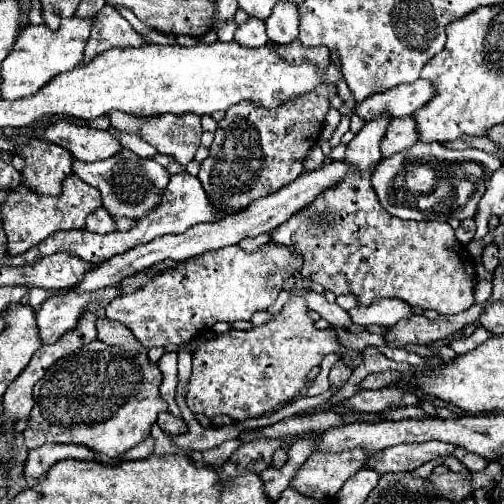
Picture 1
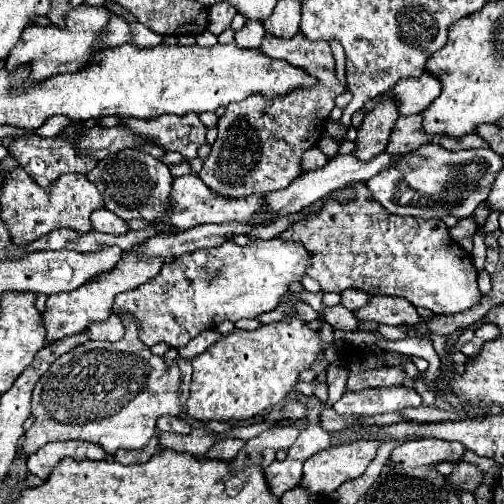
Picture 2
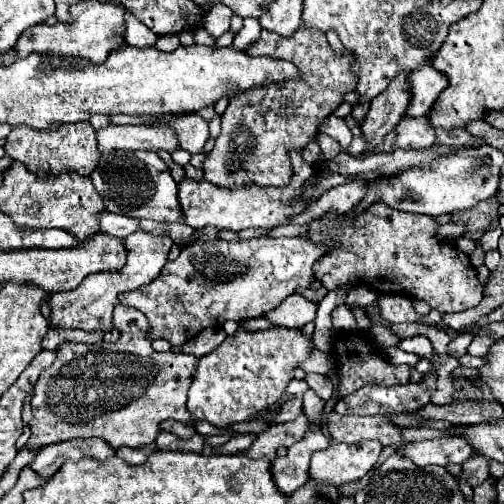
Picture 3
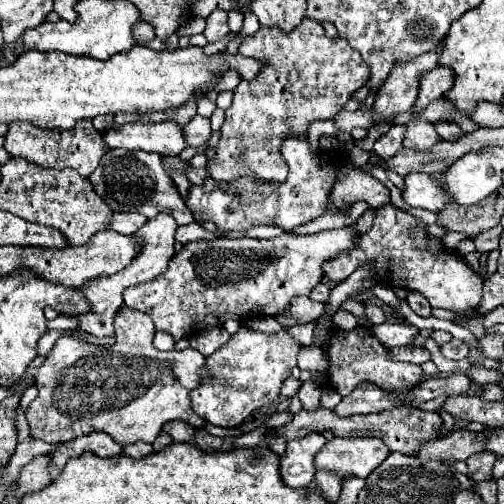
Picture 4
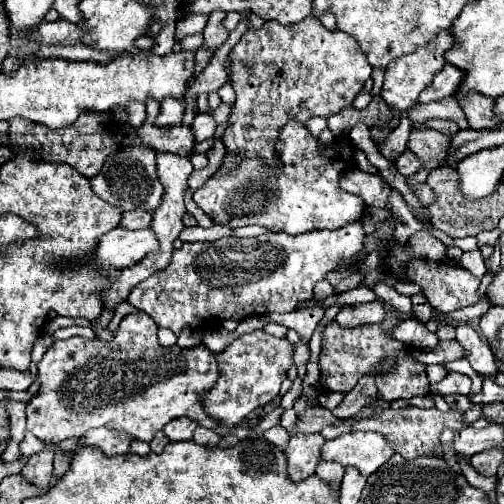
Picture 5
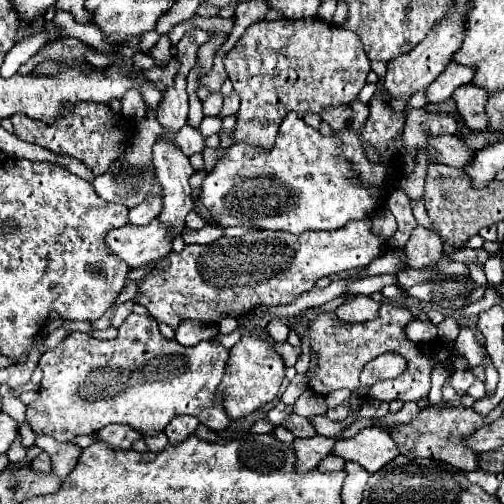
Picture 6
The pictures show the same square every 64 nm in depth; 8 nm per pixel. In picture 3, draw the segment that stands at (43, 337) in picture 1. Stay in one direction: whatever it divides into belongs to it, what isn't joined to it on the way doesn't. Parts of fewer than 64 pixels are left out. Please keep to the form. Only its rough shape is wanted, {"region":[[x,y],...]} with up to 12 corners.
{"region":[[136,230],[122,270],[52,294],[52,330],[112,330],[118,294],[152,282],[172,240]]}

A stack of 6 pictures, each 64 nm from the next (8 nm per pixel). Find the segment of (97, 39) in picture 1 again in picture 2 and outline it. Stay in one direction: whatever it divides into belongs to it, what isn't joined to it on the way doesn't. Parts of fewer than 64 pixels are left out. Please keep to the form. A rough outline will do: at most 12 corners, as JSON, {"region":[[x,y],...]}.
{"region":[[112,16],[96,40],[100,48],[132,42],[130,26]]}

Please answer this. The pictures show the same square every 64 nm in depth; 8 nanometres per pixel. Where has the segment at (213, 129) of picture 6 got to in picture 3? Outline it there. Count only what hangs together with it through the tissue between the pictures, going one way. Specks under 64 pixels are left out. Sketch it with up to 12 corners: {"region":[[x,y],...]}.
{"region":[[198,114],[158,120],[176,132],[178,144],[198,154],[208,140],[208,124]]}

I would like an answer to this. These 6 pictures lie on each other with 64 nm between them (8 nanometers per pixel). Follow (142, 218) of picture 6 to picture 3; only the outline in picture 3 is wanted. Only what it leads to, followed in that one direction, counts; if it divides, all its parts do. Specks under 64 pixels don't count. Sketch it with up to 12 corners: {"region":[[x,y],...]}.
{"region":[[100,214],[100,232],[124,238],[138,230],[138,220]]}

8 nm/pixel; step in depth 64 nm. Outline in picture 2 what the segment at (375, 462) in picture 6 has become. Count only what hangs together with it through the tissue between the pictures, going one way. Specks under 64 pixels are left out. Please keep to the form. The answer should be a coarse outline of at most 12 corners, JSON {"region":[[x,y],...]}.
{"region":[[368,440],[326,448],[304,462],[300,488],[332,494],[374,460]]}

